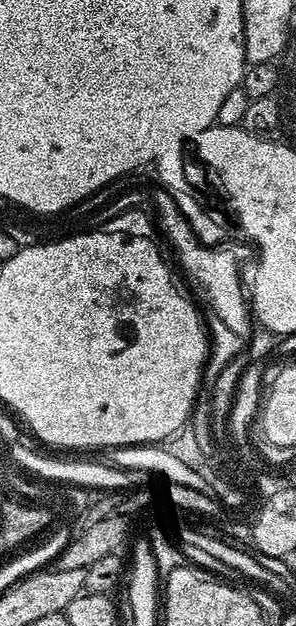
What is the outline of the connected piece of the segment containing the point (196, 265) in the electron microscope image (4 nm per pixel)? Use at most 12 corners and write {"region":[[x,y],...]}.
{"region":[[176,206],[154,214],[207,309],[243,340],[254,322],[229,246],[197,239]]}

